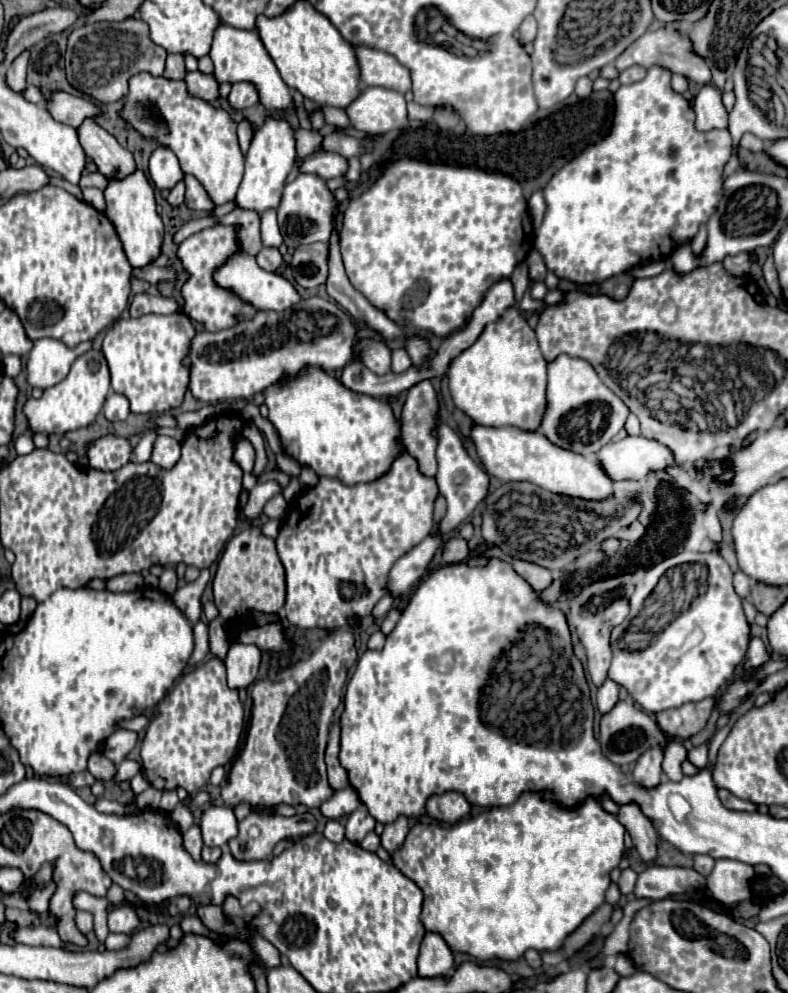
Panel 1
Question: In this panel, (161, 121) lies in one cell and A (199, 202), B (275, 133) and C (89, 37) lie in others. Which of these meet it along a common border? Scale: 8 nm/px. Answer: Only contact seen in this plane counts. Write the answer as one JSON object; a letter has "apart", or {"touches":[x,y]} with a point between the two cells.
{"A":{"touches":[203,187]},"B":{"touches":[241,179]},"C":{"touches":[137,73]}}

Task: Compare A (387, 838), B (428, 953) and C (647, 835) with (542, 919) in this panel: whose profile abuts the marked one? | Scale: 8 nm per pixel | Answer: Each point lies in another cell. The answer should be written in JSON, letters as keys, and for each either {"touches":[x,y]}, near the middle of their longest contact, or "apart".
{"A":{"touches":[403,839]},"B":{"touches":[443,940]},"C":{"touches":[621,824]}}

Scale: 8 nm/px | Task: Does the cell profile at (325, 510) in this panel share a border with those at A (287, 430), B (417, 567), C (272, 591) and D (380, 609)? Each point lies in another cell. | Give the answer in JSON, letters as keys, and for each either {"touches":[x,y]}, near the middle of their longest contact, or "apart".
{"A":{"touches":[363,482]},"B":{"touches":[398,558]},"C":{"touches":[284,573]},"D":{"touches":[377,602]}}

